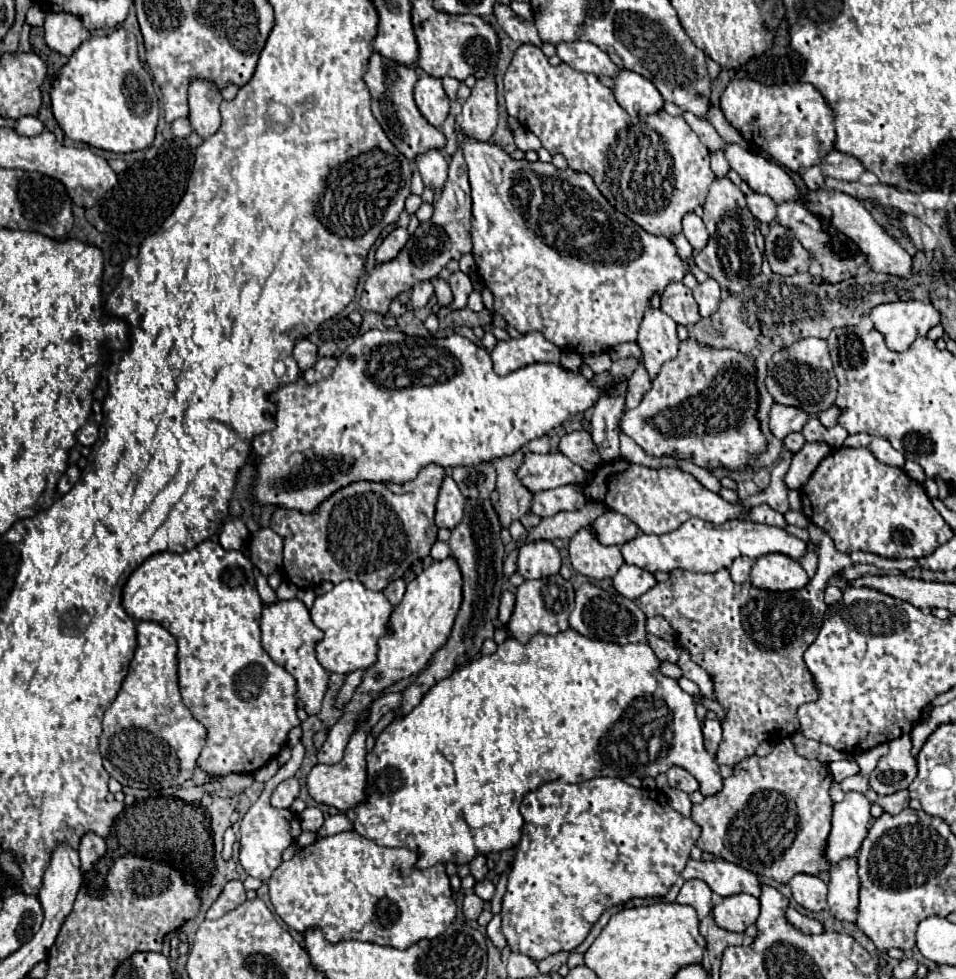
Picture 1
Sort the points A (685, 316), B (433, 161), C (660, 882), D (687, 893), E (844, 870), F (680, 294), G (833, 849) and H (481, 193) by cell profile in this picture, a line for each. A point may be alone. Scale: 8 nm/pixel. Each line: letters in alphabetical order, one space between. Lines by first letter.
A F
B
C
D
E
G
H

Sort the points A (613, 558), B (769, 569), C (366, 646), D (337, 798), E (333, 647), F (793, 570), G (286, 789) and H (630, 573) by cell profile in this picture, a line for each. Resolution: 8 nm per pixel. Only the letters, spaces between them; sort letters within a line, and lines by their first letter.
A
B F
C E
D
G
H

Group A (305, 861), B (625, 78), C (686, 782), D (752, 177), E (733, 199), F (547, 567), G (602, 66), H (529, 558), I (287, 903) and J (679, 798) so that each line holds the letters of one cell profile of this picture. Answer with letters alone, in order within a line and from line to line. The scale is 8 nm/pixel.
A I
B
C
D
E
F H
G
J

